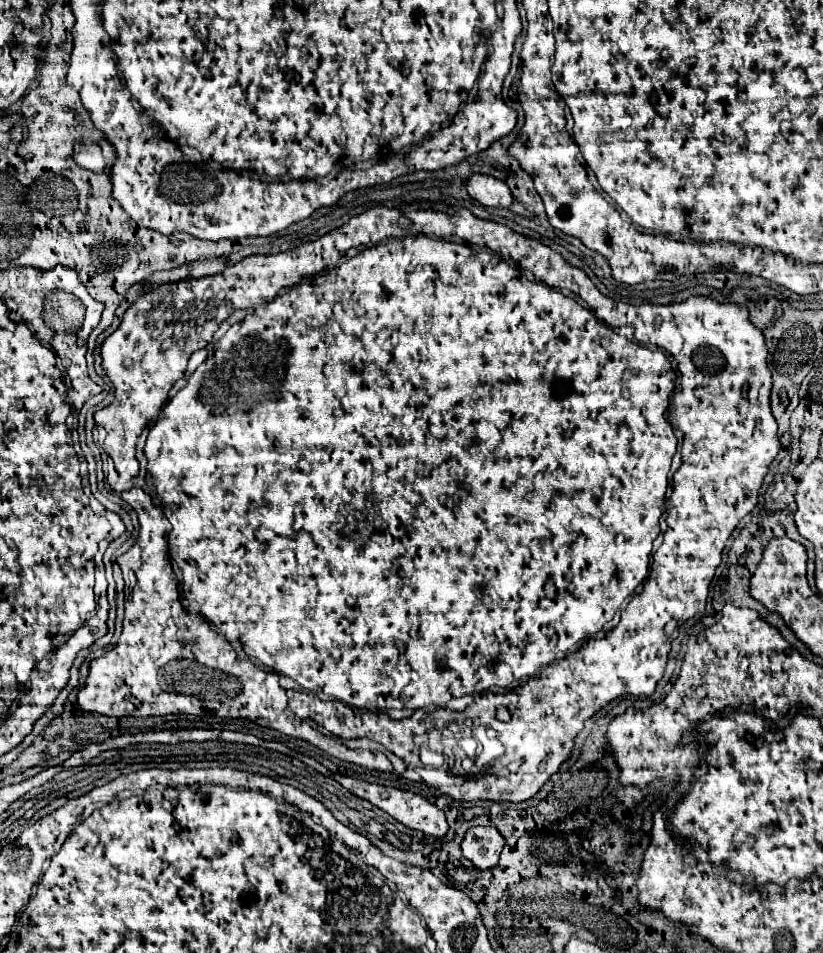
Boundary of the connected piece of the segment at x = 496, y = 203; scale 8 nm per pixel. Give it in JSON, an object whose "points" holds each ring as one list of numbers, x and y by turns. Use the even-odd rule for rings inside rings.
{"points":[[473,175,465,187,467,187,469,195,473,199,477,199,481,205,509,209,513,203,513,195,511,195,511,189,507,187,507,183,491,177,491,175]]}

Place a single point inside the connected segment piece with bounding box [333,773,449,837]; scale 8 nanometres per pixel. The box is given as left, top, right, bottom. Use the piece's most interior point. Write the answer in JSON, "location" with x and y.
{"location":[412,810]}

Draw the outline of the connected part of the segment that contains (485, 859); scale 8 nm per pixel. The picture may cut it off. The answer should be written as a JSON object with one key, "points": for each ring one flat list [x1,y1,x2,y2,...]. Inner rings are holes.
{"points":[[471,827,461,843,461,853,477,869,491,869,499,861,505,839,495,827]]}

